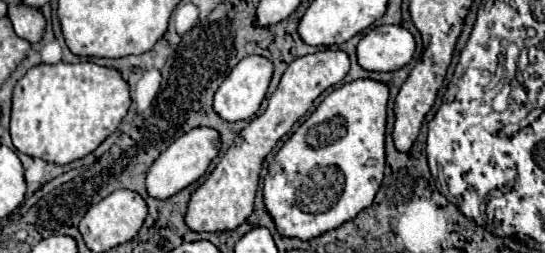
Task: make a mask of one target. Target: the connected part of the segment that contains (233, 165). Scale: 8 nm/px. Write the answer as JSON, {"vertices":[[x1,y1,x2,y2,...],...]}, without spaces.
{"vertices":[[337,49,317,51,313,55,305,55,293,61,283,73,277,91,271,95,265,113,253,119,233,139,233,145,215,165,207,181,201,183,191,195,185,213,185,225,195,233,221,233,221,231,231,231,241,223,245,223,245,219,253,213,253,201,259,185,259,171,269,151,285,133,291,131,291,127,299,121,299,117,307,113,313,101,327,87,333,87,343,81,347,71,349,71,349,57]]}

